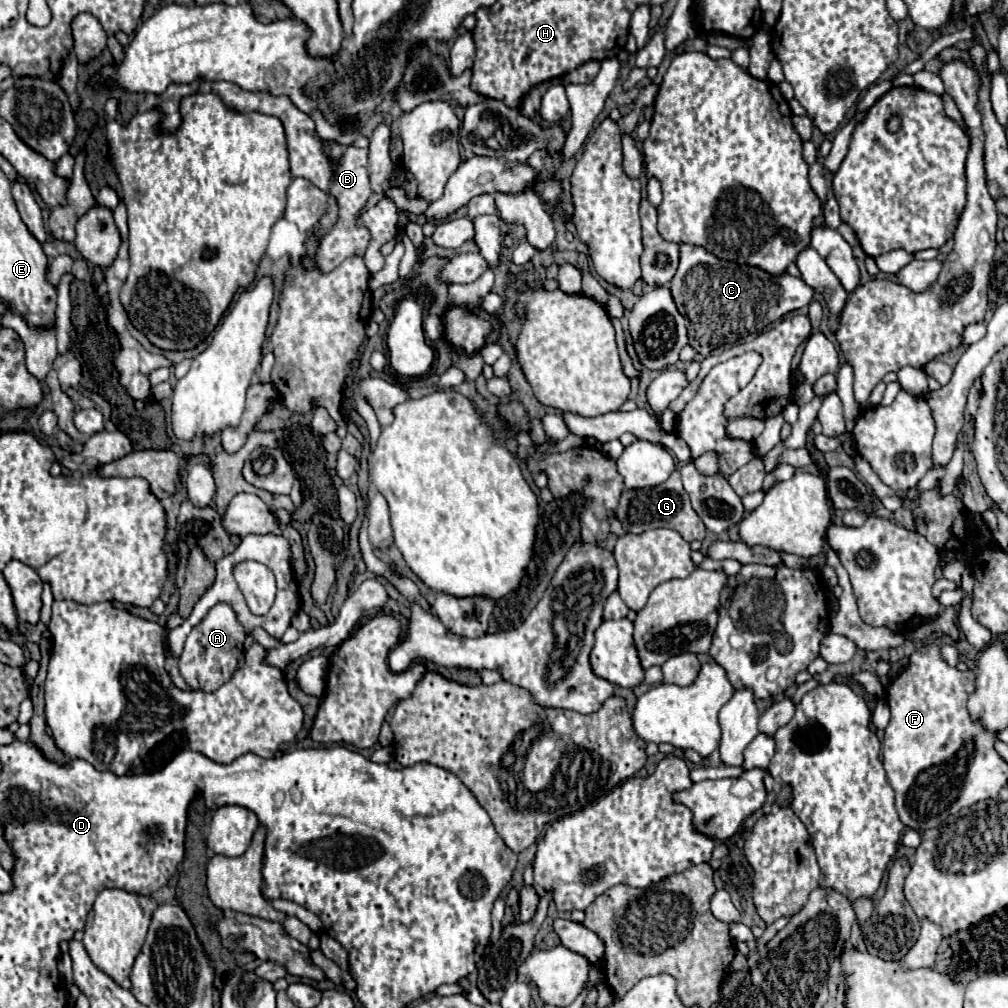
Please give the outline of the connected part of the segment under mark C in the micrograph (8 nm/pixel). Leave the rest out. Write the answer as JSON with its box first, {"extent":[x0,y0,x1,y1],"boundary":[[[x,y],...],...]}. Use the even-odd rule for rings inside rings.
{"extent":[670,243,814,357],"boundary":[[[688,243],[680,245],[680,265],[676,277],[670,281],[670,291],[676,295],[676,303],[682,295],[682,305],[692,325],[690,347],[704,357],[716,347],[732,345],[746,335],[756,335],[768,327],[768,323],[778,321],[794,309],[810,305],[814,299],[814,289],[800,277],[788,273],[772,275],[760,267],[724,261],[700,245]]]}

